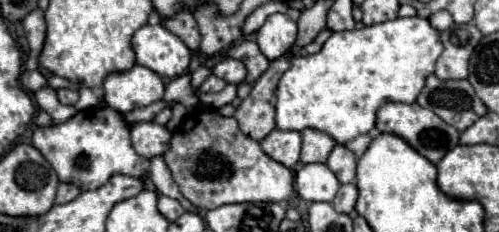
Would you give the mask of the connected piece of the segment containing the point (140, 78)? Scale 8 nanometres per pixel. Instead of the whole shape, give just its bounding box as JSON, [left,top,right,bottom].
[104,64,164,114]

